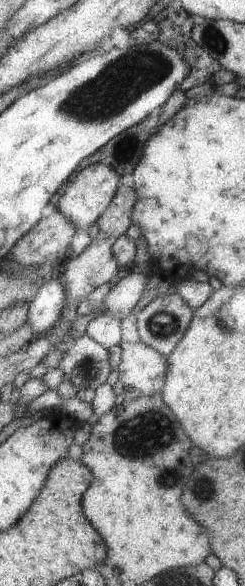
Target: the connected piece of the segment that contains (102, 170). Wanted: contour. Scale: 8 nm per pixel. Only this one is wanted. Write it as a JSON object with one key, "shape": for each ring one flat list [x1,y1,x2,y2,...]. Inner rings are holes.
{"shape":[[90,165,88,169,81,171,74,181,61,195,57,210,68,220,71,220,78,232,86,232,90,225,98,223,100,217,107,211,112,199,116,195,122,177,111,167,106,165]]}

